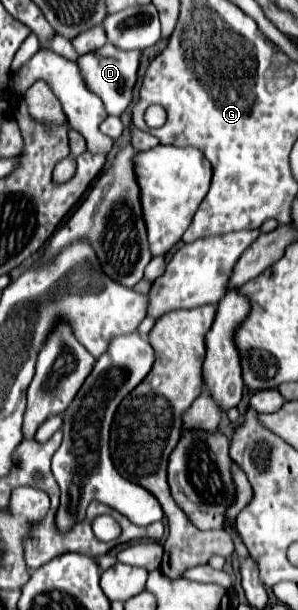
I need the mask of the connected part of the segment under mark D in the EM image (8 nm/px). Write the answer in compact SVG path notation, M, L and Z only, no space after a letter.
M105 43L105 47L81 55L77 59L79 67L81 67L81 75L87 83L87 87L101 97L105 109L109 115L121 117L121 113L129 107L129 103L133 101L133 87L137 83L137 71L139 71L139 61L141 61L141 51L123 51L113 47L113 43Z

